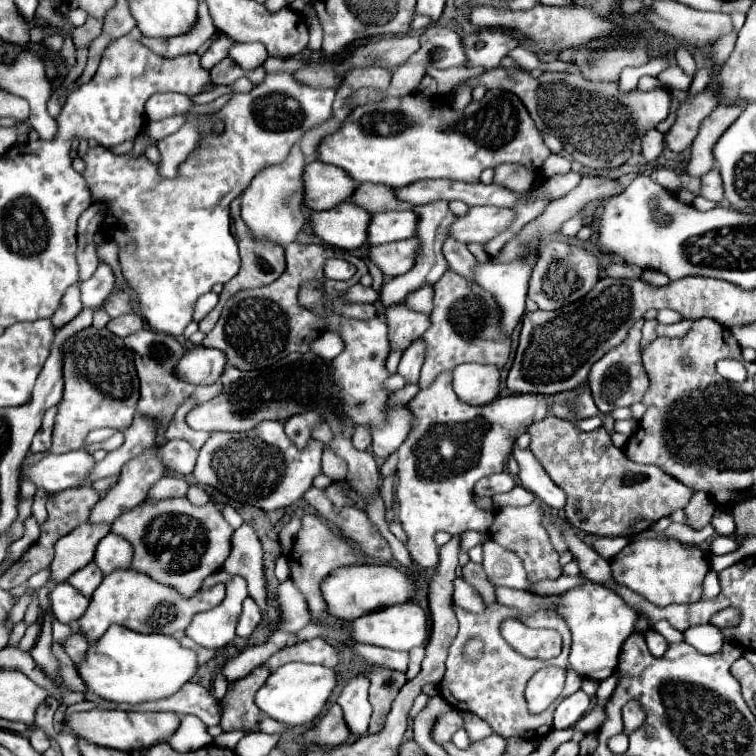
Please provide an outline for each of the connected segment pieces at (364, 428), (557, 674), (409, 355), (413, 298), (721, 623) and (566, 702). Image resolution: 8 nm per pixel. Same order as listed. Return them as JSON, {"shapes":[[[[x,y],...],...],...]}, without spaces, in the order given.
{"shapes":[[[[358,425],[356,433],[352,437],[354,447],[360,451],[366,451],[372,445],[372,435],[370,435],[370,425]]],[[[543,668],[528,681],[526,701],[532,713],[546,711],[562,693],[566,681],[566,669]]],[[[422,339],[414,341],[414,343],[404,351],[404,355],[402,355],[402,359],[400,359],[400,365],[398,365],[398,373],[406,379],[406,383],[418,385],[424,351],[426,351],[426,345],[422,343]]],[[[426,285],[426,287],[420,287],[418,291],[410,293],[406,297],[406,307],[420,311],[424,315],[430,315],[430,311],[432,311],[432,287]]],[[[730,609],[720,611],[718,615],[714,615],[712,623],[714,623],[716,627],[728,627],[728,625],[734,625],[734,623],[738,623],[738,611],[730,611]]],[[[576,691],[570,697],[562,699],[554,711],[554,729],[572,727],[582,715],[590,709],[590,697],[584,691]]]]}

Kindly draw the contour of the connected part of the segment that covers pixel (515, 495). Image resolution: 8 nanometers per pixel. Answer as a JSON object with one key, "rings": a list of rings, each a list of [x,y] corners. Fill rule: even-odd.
{"rings":[[[516,485],[512,491],[508,493],[494,495],[494,507],[500,507],[500,505],[528,505],[534,501],[534,495],[530,491],[526,491],[524,487]]]}

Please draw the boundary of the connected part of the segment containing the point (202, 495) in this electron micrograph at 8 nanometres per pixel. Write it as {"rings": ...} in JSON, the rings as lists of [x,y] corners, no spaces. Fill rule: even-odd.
{"rings":[[[190,485],[190,489],[188,489],[188,499],[190,499],[194,505],[198,505],[198,507],[202,507],[202,505],[206,505],[206,503],[210,501],[208,493],[206,493],[204,489],[200,489],[198,485]]]}

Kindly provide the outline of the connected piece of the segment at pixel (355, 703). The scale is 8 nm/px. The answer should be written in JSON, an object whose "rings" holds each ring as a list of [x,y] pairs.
{"rings":[[[356,675],[346,683],[346,687],[338,697],[338,705],[344,711],[344,719],[350,727],[352,737],[362,737],[368,731],[368,721],[372,713],[368,701],[368,687],[370,687],[368,677]]]}

